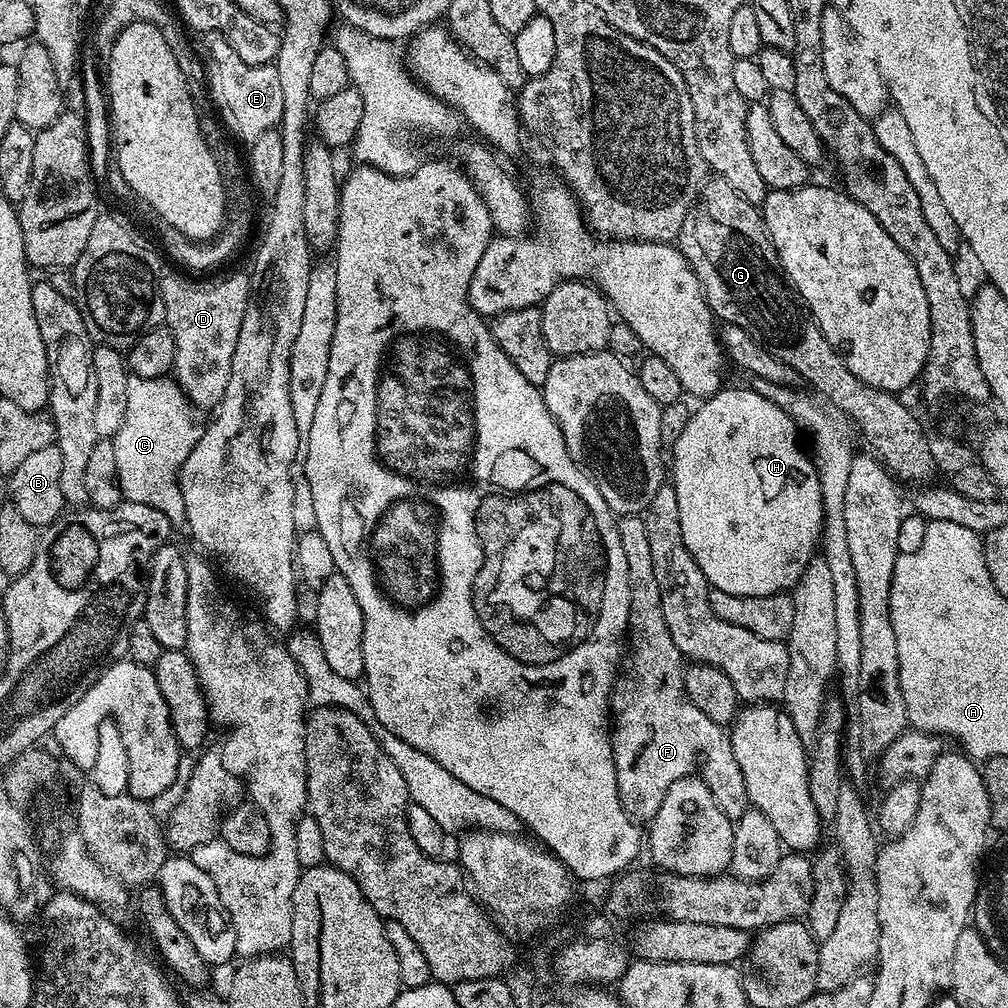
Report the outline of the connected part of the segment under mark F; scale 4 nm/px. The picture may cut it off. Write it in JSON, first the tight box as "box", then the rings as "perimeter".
{"box":[610,514,750,826],"perimeter":[[[640,514],[620,516],[616,529],[622,538],[622,554],[626,554],[626,574],[630,578],[626,647],[622,652],[610,697],[610,712],[614,717],[610,724],[612,757],[622,810],[636,825],[647,826],[651,824],[658,806],[662,806],[662,798],[669,786],[683,776],[697,775],[708,787],[710,794],[714,794],[718,810],[722,810],[728,820],[735,822],[750,807],[746,778],[742,778],[742,766],[738,766],[738,758],[734,758],[731,735],[721,725],[710,722],[710,718],[706,718],[706,714],[702,714],[702,710],[690,702],[684,689],[686,660],[680,655],[678,646],[674,646],[674,638],[670,638],[670,626],[666,626],[666,614],[662,614],[662,590],[658,590],[658,577],[654,574],[654,561],[650,558],[650,542],[646,539],[644,517]]]}

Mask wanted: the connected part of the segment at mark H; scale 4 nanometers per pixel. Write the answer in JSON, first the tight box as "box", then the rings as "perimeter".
{"box":[670,386,826,596],"perimeter":[[[725,386],[719,392],[707,397],[701,404],[704,405],[693,411],[690,422],[686,422],[686,430],[682,430],[678,442],[670,449],[670,483],[678,494],[678,518],[682,526],[682,542],[686,550],[690,550],[694,562],[698,562],[698,570],[702,570],[702,574],[708,579],[711,587],[726,590],[726,594],[742,594],[743,596],[765,596],[775,592],[788,592],[795,588],[806,566],[813,556],[817,555],[818,545],[821,543],[822,533],[826,528],[822,486],[816,467],[812,465],[811,455],[805,449],[804,452],[800,449],[802,436],[796,427],[796,422],[790,414],[786,414],[786,410],[778,410],[774,402],[762,398],[762,394],[758,394],[751,386],[744,386],[744,388]]]}

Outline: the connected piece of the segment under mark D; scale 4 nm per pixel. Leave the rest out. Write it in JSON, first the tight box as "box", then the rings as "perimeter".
{"box":[159,272,252,409],"perimeter":[[[232,272],[229,276],[220,276],[217,280],[208,280],[212,278],[192,278],[196,280],[187,280],[184,276],[163,276],[159,277],[160,293],[164,303],[164,324],[174,334],[174,346],[176,347],[176,357],[174,358],[174,379],[181,390],[184,391],[185,398],[192,405],[193,409],[200,408],[215,409],[220,403],[220,399],[226,394],[226,382],[230,382],[230,362],[234,358],[234,346],[238,346],[238,330],[242,330],[242,318],[246,314],[248,298],[252,295],[252,281],[249,273]]]}

